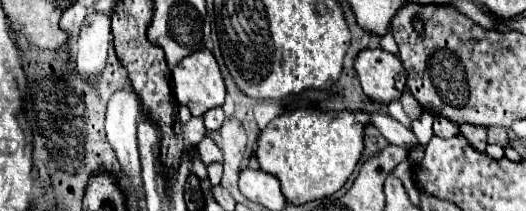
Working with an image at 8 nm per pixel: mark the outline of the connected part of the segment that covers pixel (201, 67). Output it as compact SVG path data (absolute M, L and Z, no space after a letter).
M206 48L186 56L172 70L172 82L176 100L186 104L194 116L224 104L224 78L214 54Z

